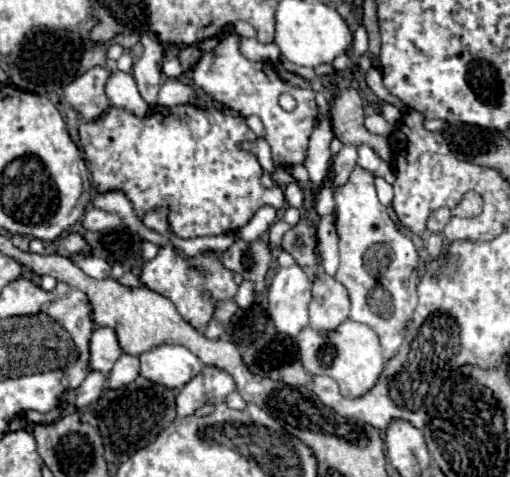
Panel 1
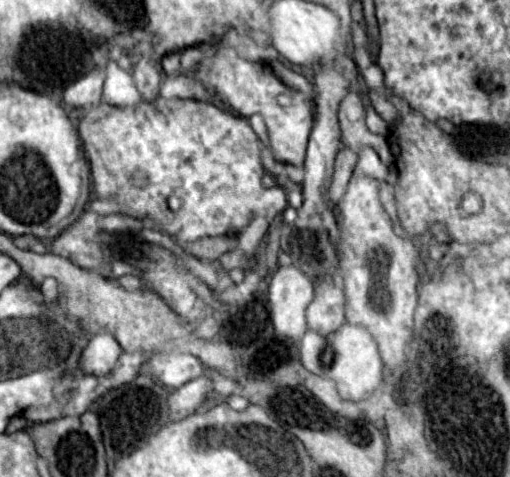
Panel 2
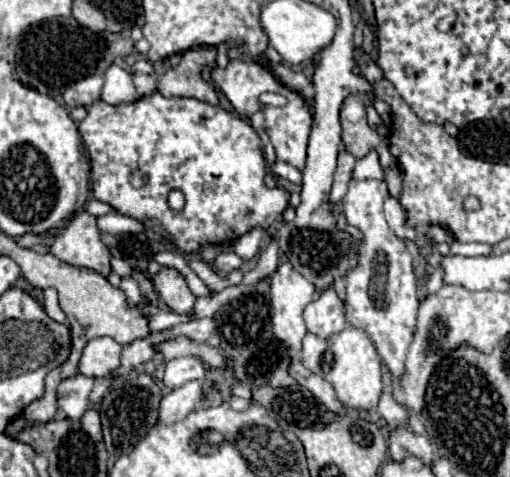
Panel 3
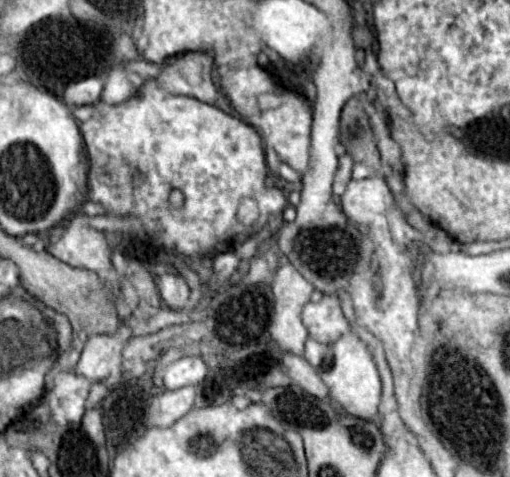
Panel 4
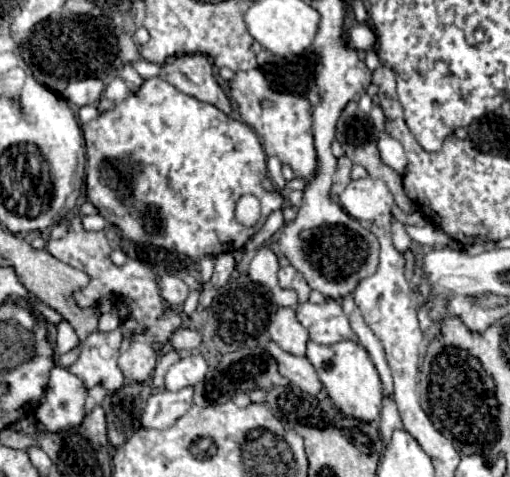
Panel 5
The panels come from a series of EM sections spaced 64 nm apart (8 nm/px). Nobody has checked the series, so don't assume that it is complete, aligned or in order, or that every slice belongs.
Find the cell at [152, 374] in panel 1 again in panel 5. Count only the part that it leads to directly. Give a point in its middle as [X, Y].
[188, 372]

